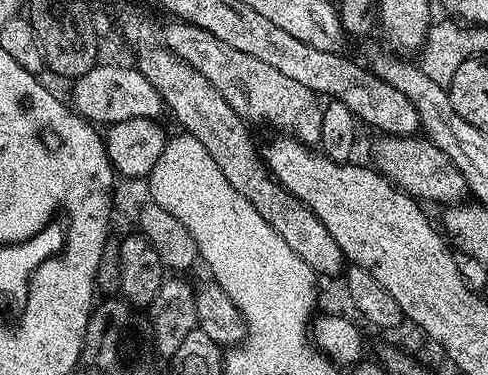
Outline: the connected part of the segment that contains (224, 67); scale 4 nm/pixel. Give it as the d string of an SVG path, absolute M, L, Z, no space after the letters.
M180 20L170 23L165 30L165 38L163 34L165 47L175 56L179 56L179 60L191 64L191 68L207 76L207 80L211 80L211 84L219 88L223 100L227 100L227 104L231 104L231 108L246 123L262 122L278 135L295 138L310 148L320 143L323 106L312 90L283 76L279 68L271 68L271 64L263 64L263 60L255 60L255 56L247 56L247 52L231 48L231 44L223 44L223 40L211 36L211 32L195 24Z

